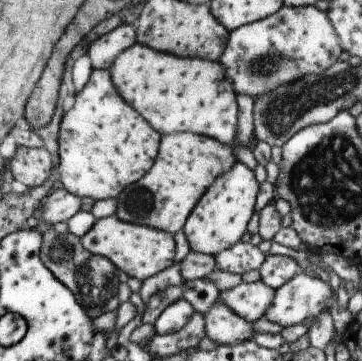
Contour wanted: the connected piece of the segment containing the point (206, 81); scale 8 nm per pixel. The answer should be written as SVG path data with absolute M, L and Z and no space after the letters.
M135 42L118 54L107 70L113 88L121 99L142 116L160 136L189 132L210 137L230 147L238 163L246 165L251 171L256 168L257 162L250 148L236 147L233 144L237 127L236 94L218 61L207 61L196 57L177 57L152 50L150 47Z

